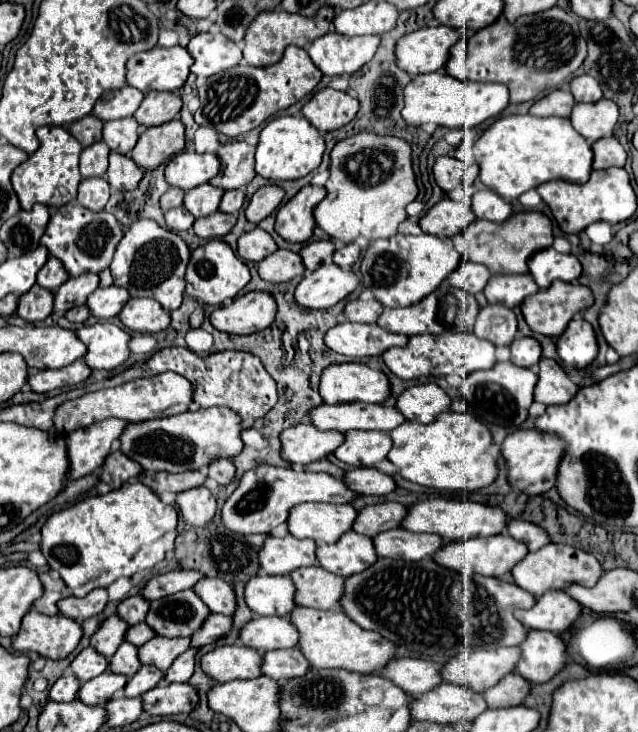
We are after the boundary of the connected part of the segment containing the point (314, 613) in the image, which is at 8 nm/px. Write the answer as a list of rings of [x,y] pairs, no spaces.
[[[296,608],[296,614],[290,618],[300,630],[300,650],[314,668],[338,668],[358,674],[380,674],[392,660],[396,660],[396,644],[382,638],[378,632],[364,630],[352,622],[342,610],[312,610]]]

